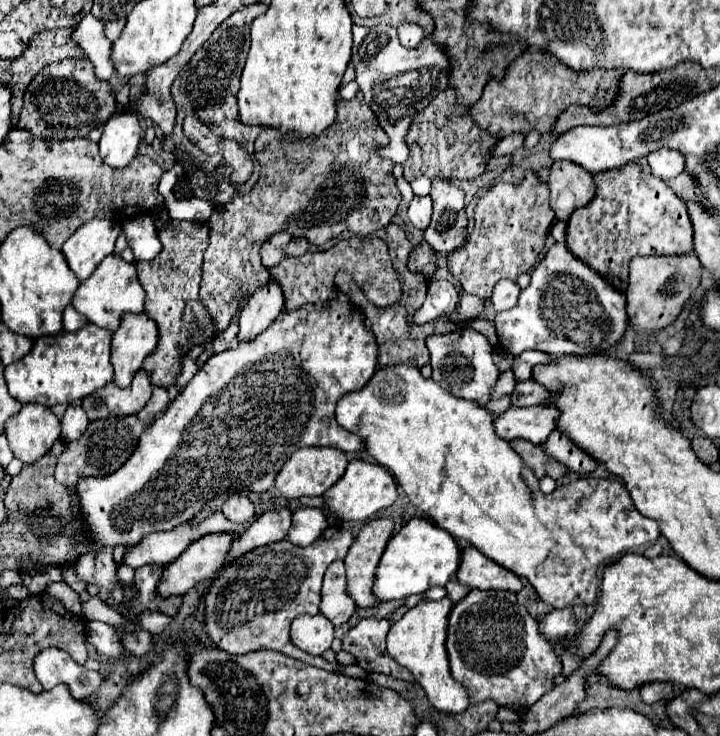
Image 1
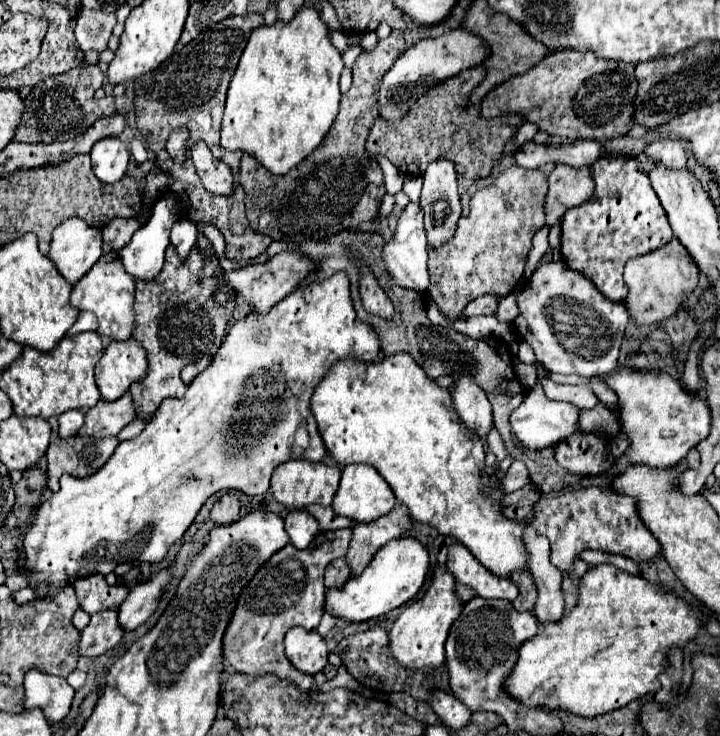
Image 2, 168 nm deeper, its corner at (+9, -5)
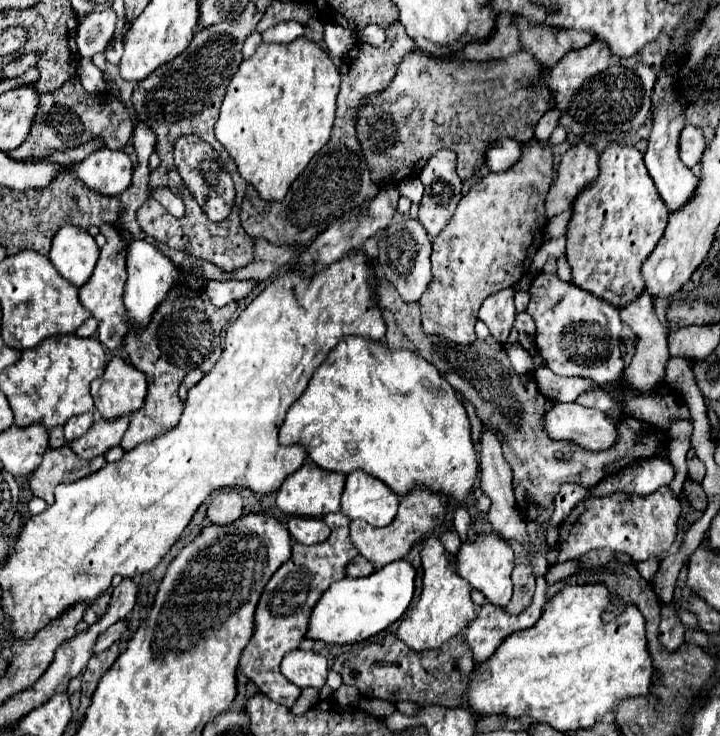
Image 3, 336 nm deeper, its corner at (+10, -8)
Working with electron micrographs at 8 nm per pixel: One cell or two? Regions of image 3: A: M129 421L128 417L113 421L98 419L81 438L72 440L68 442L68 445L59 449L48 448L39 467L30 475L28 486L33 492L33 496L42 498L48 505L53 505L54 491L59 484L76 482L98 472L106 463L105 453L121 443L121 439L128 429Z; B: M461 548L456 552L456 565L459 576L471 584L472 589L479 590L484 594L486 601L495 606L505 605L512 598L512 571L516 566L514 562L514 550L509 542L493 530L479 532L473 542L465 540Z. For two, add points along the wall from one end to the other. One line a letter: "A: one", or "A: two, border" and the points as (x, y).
A: two, border (68, 445), (76, 455), (83, 459), (94, 458), (98, 455), (103, 456)
B: one

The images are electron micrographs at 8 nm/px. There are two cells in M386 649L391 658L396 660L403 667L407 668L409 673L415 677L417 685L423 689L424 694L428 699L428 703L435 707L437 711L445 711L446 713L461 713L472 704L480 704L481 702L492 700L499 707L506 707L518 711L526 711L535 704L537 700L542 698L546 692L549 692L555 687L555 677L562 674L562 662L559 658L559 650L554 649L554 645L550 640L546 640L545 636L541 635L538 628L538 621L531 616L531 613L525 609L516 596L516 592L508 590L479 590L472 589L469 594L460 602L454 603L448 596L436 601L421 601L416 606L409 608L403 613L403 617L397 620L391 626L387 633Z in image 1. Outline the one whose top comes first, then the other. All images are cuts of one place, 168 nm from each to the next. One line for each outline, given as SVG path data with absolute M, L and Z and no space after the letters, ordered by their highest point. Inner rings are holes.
M472 589L460 602L454 603L448 621L446 640L448 660L453 678L466 688L470 705L492 700L499 707L526 711L555 687L555 677L562 674L559 650L541 635L538 621L531 616L516 596L508 590Z
M448 596L436 601L421 601L403 613L403 617L391 626L387 633L386 649L415 677L417 685L423 689L428 703L437 711L461 713L470 706L469 696L463 684L451 673L446 649L448 621L454 602Z

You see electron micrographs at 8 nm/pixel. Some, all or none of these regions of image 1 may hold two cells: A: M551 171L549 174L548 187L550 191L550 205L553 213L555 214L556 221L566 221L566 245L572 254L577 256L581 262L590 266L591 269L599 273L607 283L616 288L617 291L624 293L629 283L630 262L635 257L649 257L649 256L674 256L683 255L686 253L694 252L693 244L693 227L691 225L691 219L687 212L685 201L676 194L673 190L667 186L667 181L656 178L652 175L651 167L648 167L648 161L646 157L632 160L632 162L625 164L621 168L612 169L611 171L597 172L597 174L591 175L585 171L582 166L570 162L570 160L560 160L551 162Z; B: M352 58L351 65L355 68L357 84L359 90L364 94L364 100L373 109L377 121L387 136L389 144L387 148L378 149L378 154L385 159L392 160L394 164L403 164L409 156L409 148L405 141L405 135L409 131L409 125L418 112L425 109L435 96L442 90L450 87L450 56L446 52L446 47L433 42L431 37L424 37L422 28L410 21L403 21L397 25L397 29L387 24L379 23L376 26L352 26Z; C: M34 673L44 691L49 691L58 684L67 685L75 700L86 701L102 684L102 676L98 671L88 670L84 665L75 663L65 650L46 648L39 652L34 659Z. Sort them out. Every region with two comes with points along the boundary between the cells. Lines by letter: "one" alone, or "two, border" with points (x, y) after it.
A: two, border (592, 175), (595, 187), (594, 196), (585, 205), (580, 206), (568, 218), (568, 221)
B: two, border (396, 29), (395, 32), (399, 41), (405, 46), (413, 47), (420, 42), (423, 36)
C: one

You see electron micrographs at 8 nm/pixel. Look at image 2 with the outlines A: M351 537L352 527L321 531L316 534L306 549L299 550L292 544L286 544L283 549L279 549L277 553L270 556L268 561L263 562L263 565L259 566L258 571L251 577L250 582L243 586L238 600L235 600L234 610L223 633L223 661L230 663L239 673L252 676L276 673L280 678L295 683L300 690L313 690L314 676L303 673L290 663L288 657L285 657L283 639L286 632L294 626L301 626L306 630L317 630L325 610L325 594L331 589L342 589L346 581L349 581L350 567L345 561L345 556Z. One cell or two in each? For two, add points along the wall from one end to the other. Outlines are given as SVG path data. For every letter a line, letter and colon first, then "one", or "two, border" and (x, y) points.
A: two, border (344, 558), (334, 558), (325, 567), (323, 587), (326, 592)

